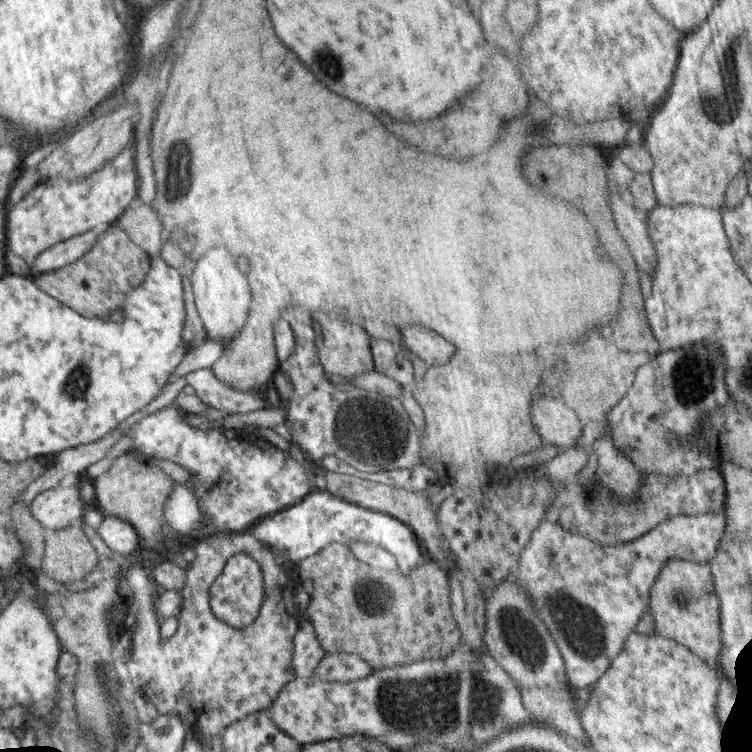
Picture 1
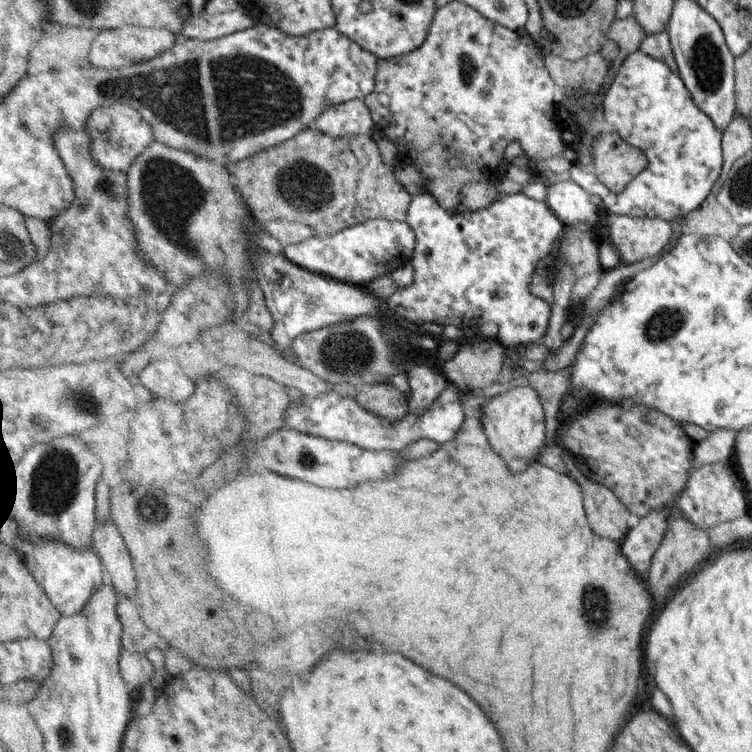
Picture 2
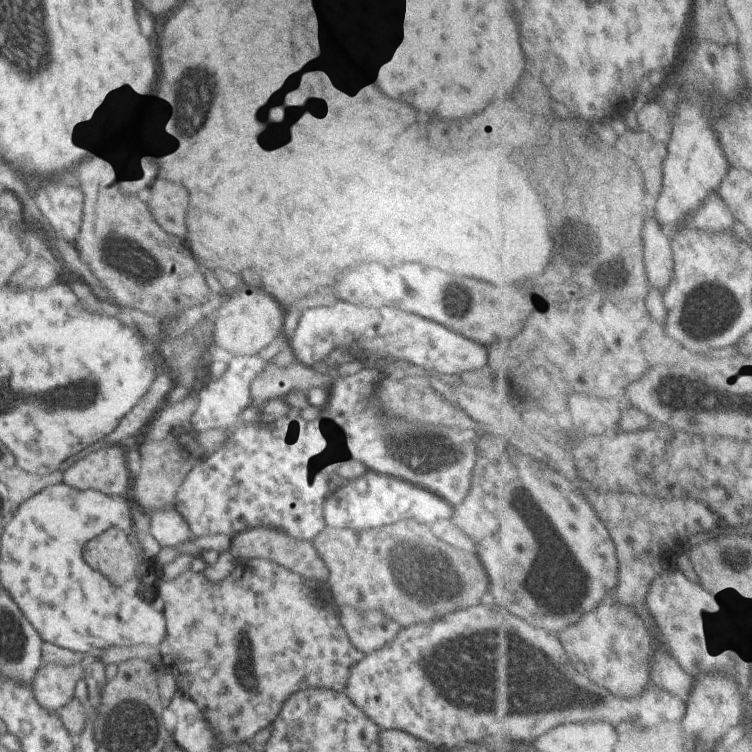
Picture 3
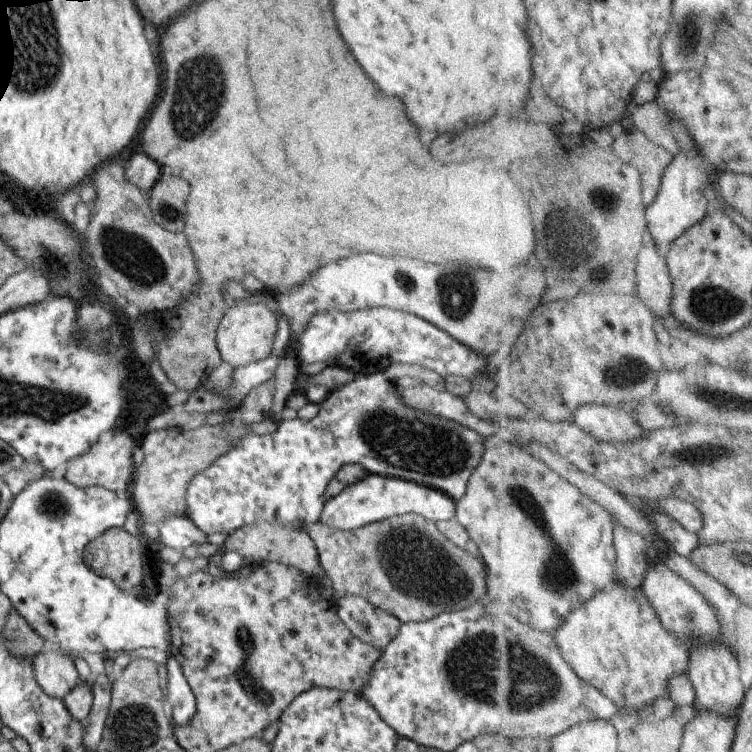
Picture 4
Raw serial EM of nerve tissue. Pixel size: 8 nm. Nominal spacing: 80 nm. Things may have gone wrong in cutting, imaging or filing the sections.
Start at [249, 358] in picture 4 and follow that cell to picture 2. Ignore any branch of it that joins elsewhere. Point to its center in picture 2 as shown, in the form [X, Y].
[514, 423]

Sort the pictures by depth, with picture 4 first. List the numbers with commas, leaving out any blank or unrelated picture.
4, 3, 2, 1

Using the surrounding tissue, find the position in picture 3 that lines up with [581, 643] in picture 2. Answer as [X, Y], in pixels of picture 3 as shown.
[212, 82]

